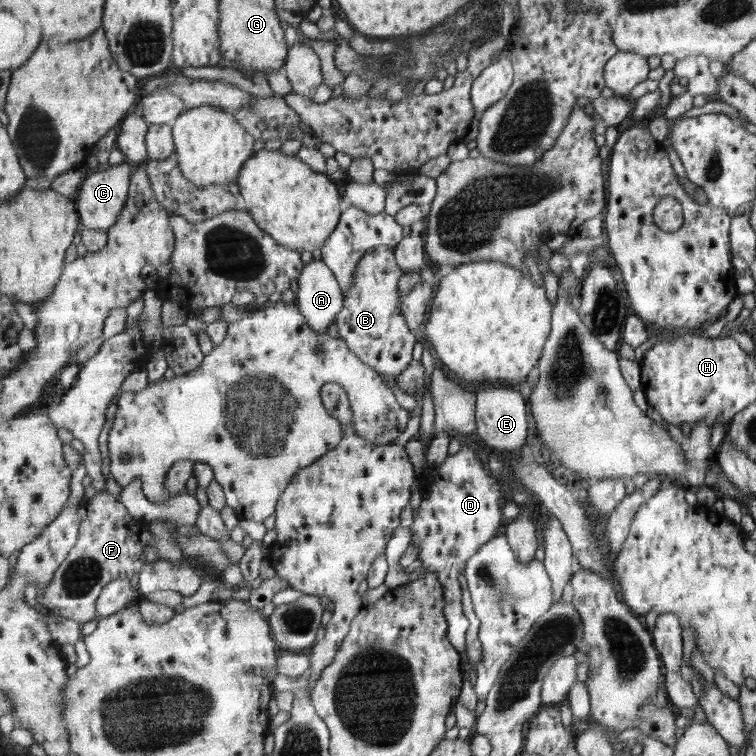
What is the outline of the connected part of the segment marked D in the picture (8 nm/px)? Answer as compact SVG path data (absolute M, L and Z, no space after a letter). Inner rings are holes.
M463 446L454 455L449 455L441 465L439 486L429 488L428 497L422 499L421 508L413 516L413 523L410 526L413 531L412 544L418 548L418 560L422 562L424 574L438 572L440 581L444 585L444 595L447 600L444 614L448 619L448 637L459 652L467 650L467 630L469 630L469 618L463 612L463 585L460 576L474 553L502 533L503 524L506 523L501 510L503 503L503 490L495 480L495 476L491 476L485 470L485 466L479 460L479 454L473 448Z

